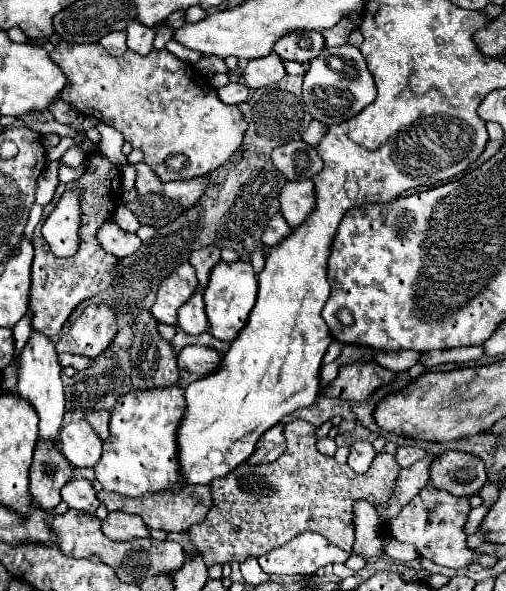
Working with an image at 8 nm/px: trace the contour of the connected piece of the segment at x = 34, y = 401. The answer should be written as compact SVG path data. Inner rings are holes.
M32 330L26 346L20 350L20 354L16 354L16 390L20 396L28 398L30 404L34 406L34 410L38 412L40 418L40 438L48 438L48 440L58 440L58 432L60 432L60 424L62 424L62 414L64 414L64 390L62 390L62 368L58 364L56 358L56 346L50 338L46 338L42 332Z

